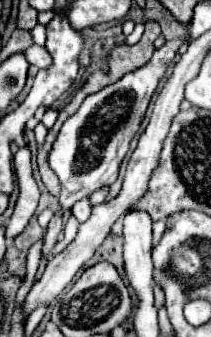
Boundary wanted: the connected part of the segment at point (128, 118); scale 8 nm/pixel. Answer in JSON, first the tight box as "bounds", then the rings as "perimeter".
{"bounds":[48,39,184,209],"perimeter":[[[184,39],[166,41],[160,49],[154,51],[152,59],[146,65],[88,95],[80,109],[64,121],[48,155],[48,165],[62,183],[60,205],[64,209],[72,207],[80,197],[92,195],[102,185],[112,185],[116,181],[120,163],[130,149],[130,141],[140,129],[150,97],[182,43]]]}

